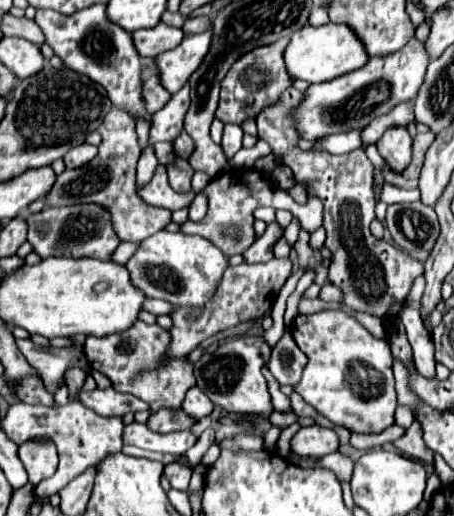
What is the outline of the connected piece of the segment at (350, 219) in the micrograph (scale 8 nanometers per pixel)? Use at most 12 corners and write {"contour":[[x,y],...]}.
{"contour":[[295,88],[257,114],[259,138],[323,200],[329,282],[389,318],[423,262],[377,240],[365,150],[303,152]]}

